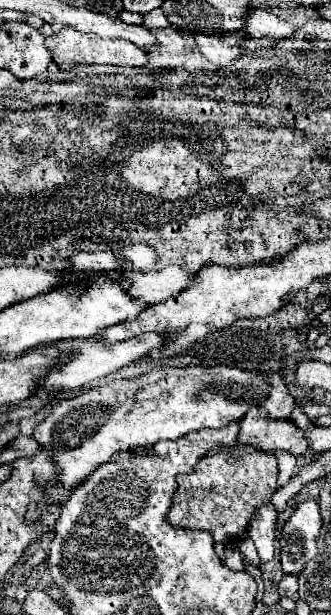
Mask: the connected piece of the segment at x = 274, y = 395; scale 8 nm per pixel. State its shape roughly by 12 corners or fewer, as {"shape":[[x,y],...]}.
{"shape":[[268,372],[272,392],[264,402],[274,418],[290,418],[296,402],[278,374]]}

